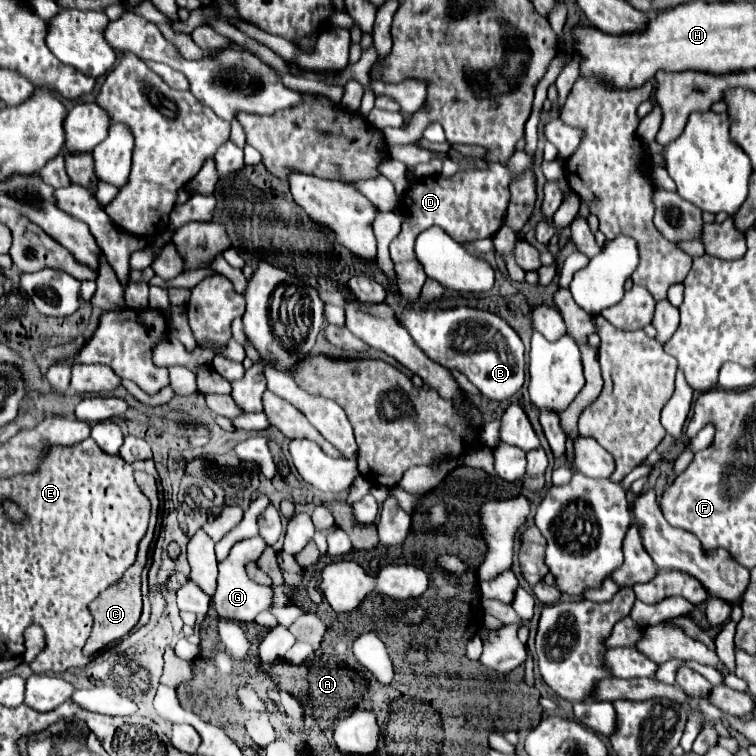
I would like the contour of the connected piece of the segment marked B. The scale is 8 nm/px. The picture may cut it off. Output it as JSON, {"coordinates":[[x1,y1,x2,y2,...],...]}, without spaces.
{"coordinates":[[458,306,454,310,406,310,402,314,402,318,398,318,398,320,400,320,400,324,404,324,408,328,408,332,412,334,416,344,424,350,424,354,430,360,436,360,444,368,460,370,462,374,468,376,468,380,474,386,478,386,478,390,484,396,488,396,492,400,506,400,522,388,524,376,526,376,524,374,524,344,522,344,520,336,516,334,516,330,498,314,494,314,490,310]]}

